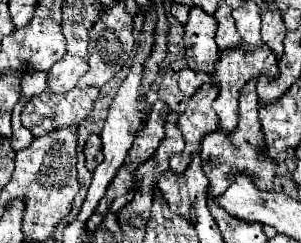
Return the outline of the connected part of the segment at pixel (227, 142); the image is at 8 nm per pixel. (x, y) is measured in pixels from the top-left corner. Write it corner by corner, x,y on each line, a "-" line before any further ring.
256,80
248,82
240,94
240,112
238,112
238,126
234,128
232,136
224,134
222,130
206,134
202,138
200,156
202,156
202,170
210,180
210,194
219,196
231,184
236,172
248,174
252,182
262,190
272,190
272,180
276,176
276,164
264,156
262,148
262,130
258,120
258,94
256,94

